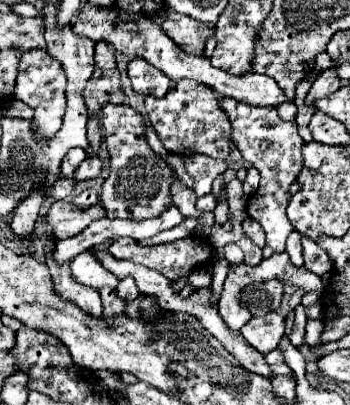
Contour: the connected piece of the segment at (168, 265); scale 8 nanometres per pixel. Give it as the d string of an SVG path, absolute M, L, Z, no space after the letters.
M185 237L185 239L179 239L179 241L173 241L173 243L165 243L165 245L157 245L157 247L139 247L137 241L133 239L117 239L113 241L113 245L109 247L109 253L117 259L127 259L127 261L139 261L141 265L149 267L149 269L157 269L161 275L165 275L167 279L171 281L177 281L181 279L183 275L187 275L189 271L197 269L201 263L207 263L213 255L213 249L209 245L207 239L201 239L201 237Z

